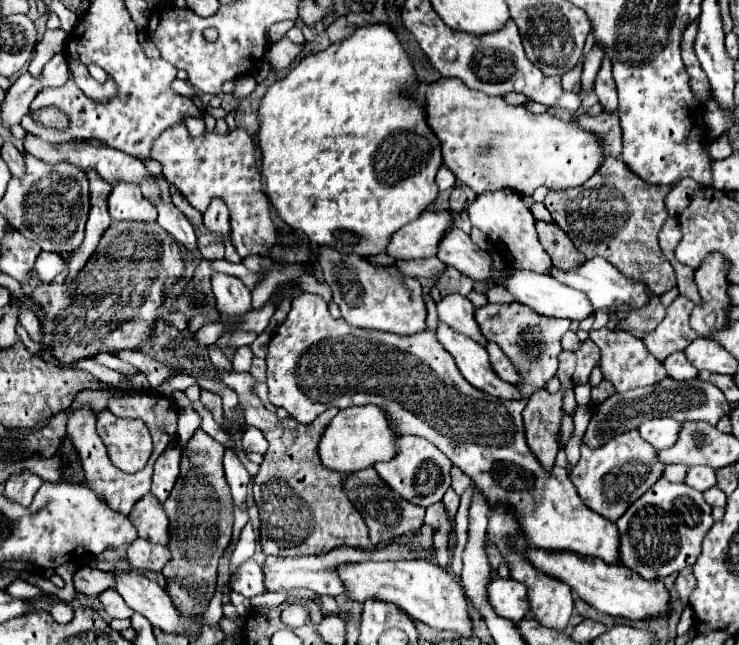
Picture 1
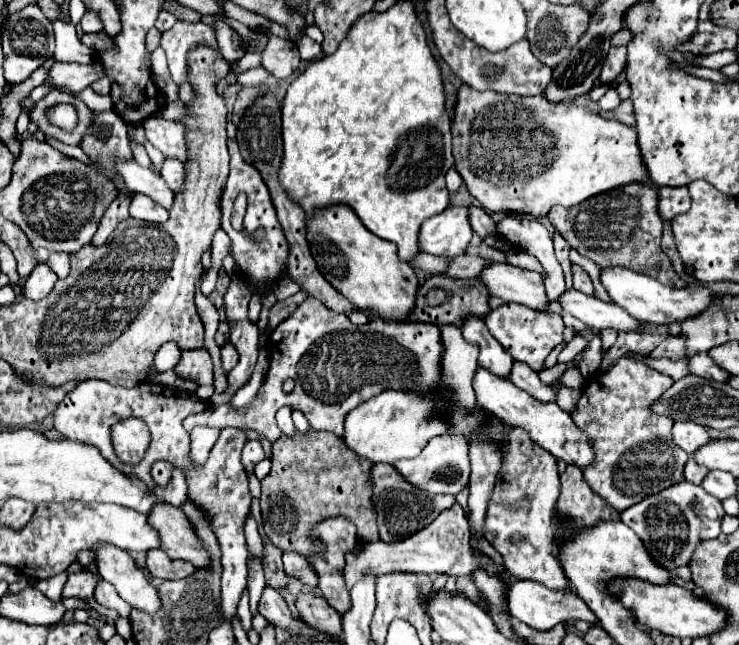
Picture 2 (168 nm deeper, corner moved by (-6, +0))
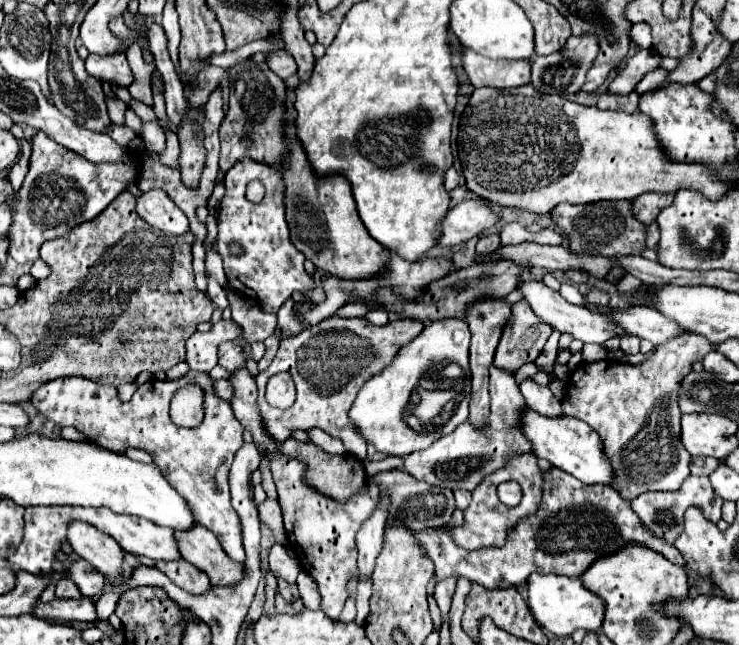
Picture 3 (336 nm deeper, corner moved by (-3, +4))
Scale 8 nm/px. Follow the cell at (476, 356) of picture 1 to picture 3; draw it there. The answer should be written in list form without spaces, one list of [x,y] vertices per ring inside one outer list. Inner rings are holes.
[[[527,409],[523,413],[521,429],[527,435],[527,439],[533,441],[533,449],[535,449],[537,457],[547,459],[551,465],[563,469],[565,473],[573,475],[575,479],[579,479],[587,485],[597,483],[597,485],[611,487],[615,483],[613,465],[611,465],[611,459],[603,451],[603,441],[587,423],[567,417],[567,415],[549,419],[549,417],[543,417],[543,415]]]

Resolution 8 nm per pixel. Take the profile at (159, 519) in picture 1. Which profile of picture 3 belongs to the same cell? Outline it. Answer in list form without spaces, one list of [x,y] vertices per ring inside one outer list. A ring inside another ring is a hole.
[[[195,525],[187,533],[175,533],[183,559],[205,571],[213,587],[237,585],[245,577],[245,565],[231,561],[217,537],[207,527]]]

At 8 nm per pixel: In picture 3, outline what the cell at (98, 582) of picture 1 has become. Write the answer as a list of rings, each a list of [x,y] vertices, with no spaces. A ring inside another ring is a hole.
[[[59,581],[59,585],[55,587],[55,597],[57,599],[75,599],[75,597],[81,597],[81,593],[69,581]]]

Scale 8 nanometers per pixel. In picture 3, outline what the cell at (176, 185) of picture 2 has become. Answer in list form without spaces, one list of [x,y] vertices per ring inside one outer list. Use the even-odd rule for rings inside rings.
[[[157,121],[143,123],[141,139],[143,139],[147,151],[155,151],[155,153],[165,151],[165,133],[163,133],[163,129],[161,129],[161,125]]]

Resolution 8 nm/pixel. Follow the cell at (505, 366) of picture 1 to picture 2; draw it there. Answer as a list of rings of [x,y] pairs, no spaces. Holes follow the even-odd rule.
[[[514,361],[512,371],[510,371],[510,381],[514,381],[514,385],[518,385],[520,389],[524,389],[526,393],[530,393],[532,397],[536,397],[538,401],[544,401],[544,403],[556,401],[556,395],[552,393],[552,387],[544,385],[538,379],[538,373],[534,373],[534,369],[530,369],[526,363]]]

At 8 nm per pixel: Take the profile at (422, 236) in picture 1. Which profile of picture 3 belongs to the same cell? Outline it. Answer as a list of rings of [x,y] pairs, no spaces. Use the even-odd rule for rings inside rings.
[[[463,201],[449,209],[443,221],[443,235],[439,245],[455,247],[467,243],[473,237],[481,237],[497,223],[497,215],[489,209],[487,203],[481,201]]]

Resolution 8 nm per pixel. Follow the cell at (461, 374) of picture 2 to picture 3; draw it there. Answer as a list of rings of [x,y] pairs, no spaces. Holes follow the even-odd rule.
[[[443,319],[443,321],[433,321],[431,325],[427,325],[413,341],[405,343],[395,359],[379,373],[373,375],[357,393],[355,403],[351,407],[349,417],[355,421],[357,429],[361,431],[361,435],[365,437],[367,443],[373,443],[375,449],[387,453],[387,455],[407,455],[413,451],[421,451],[427,449],[433,441],[437,441],[439,437],[443,437],[445,433],[453,431],[453,429],[431,429],[431,431],[413,431],[405,419],[403,413],[407,409],[407,403],[411,401],[411,393],[417,387],[417,377],[421,379],[425,375],[425,371],[435,365],[435,363],[449,364],[455,362],[459,364],[465,371],[465,382],[470,384],[469,357],[467,357],[467,349],[469,349],[469,341],[471,341],[471,331],[467,329],[467,321],[463,319]]]

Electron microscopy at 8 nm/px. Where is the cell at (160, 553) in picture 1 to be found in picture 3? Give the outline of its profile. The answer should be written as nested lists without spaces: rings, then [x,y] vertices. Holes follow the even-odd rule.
[[[159,561],[157,569],[163,571],[175,585],[185,589],[187,593],[203,595],[211,589],[209,577],[203,571],[199,571],[197,567],[193,567],[191,563],[187,563],[187,561],[169,561],[169,563]]]

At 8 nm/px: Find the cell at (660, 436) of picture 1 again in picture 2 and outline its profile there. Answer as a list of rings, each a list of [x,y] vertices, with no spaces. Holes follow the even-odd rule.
[[[676,421],[672,427],[672,441],[692,455],[696,449],[706,445],[706,441],[710,441],[710,435],[702,425],[696,425],[692,421]]]

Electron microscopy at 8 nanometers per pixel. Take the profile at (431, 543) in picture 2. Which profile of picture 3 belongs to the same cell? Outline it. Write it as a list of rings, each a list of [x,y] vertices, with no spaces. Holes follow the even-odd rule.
[[[551,467],[543,473],[543,499],[539,509],[519,521],[515,529],[509,531],[507,541],[503,547],[483,547],[479,551],[465,551],[459,549],[451,541],[451,529],[431,529],[433,533],[415,533],[423,543],[429,559],[435,563],[437,581],[445,577],[467,577],[485,589],[509,589],[525,585],[531,573],[559,573],[569,577],[579,577],[589,569],[591,563],[597,559],[617,553],[627,545],[643,545],[675,565],[685,567],[683,555],[661,537],[653,535],[639,517],[635,517],[631,503],[621,499],[621,495],[603,485],[585,485],[563,473],[561,469]]]

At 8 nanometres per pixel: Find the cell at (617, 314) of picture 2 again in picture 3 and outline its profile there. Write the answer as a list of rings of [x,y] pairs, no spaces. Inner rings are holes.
[[[631,307],[631,309],[623,309],[623,311],[611,311],[607,315],[613,321],[619,321],[623,325],[623,329],[627,329],[627,333],[631,333],[639,339],[647,339],[653,345],[667,343],[669,339],[675,339],[687,331],[687,329],[679,327],[673,319],[665,317],[663,313],[659,313],[657,309],[651,309],[651,307]]]

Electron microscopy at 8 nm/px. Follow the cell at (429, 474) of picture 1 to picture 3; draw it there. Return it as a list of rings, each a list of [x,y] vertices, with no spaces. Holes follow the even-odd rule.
[[[491,365],[491,381],[489,381],[489,395],[491,395],[491,407],[487,417],[487,427],[477,429],[475,423],[469,419],[461,423],[451,435],[441,437],[431,447],[423,451],[415,451],[405,461],[405,471],[413,477],[419,477],[431,485],[439,485],[443,489],[465,489],[473,491],[489,473],[503,469],[511,457],[533,453],[531,441],[521,433],[521,415],[525,413],[527,405],[523,395],[519,393],[519,387],[511,373],[501,371]]]

